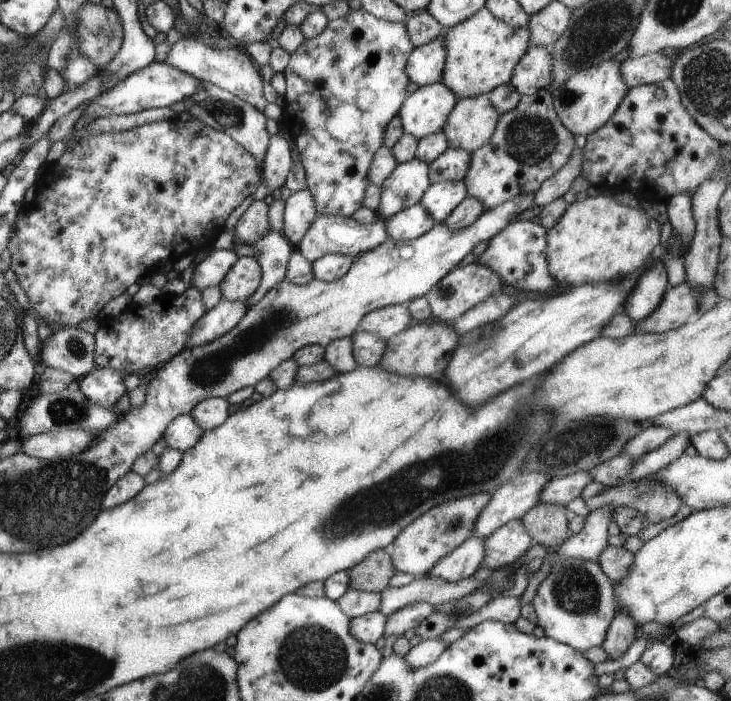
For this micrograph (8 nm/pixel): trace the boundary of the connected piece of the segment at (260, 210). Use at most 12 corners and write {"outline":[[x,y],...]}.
{"outline":[[254,201],[234,234],[247,248],[271,231],[269,205]]}

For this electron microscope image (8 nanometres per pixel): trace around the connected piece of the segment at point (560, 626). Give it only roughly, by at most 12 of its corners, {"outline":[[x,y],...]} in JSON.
{"outline":[[554,557],[531,602],[546,637],[601,646],[617,614],[597,562]]}

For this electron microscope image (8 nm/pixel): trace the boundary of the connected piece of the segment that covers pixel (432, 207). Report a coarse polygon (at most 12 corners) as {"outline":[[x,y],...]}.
{"outline":[[464,181],[432,183],[420,204],[437,223],[467,197]]}

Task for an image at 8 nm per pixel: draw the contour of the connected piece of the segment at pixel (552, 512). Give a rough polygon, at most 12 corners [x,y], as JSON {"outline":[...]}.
{"outline":[[538,503],[520,520],[534,544],[554,550],[571,536],[565,507]]}

